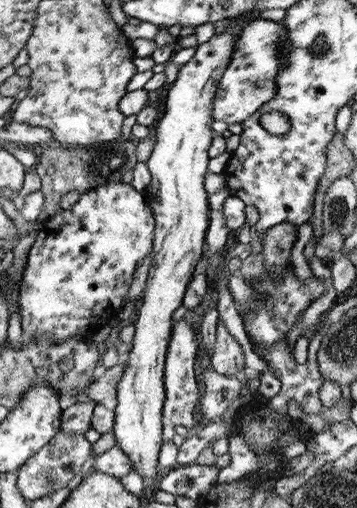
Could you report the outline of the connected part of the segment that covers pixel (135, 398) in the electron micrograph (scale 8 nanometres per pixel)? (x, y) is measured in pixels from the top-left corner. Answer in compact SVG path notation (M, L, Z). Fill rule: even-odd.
M239 22L235 26L213 36L205 43L195 47L195 56L179 70L175 84L171 84L167 92L165 110L161 118L155 124L156 145L152 149L151 158L146 164L151 173L151 182L144 190L149 200L151 210L154 211L157 228L154 230L154 249L151 267L149 267L147 284L142 293L141 308L138 310L135 321L135 334L133 343L125 360L125 366L121 381L116 389L118 404L115 408L114 432L117 444L127 453L133 461L133 470L137 471L144 479L145 484L151 484L157 472L159 448L161 448L161 410L166 403L166 359L169 353L171 332L173 332L173 312L183 304L183 296L187 292L189 280L193 278L193 272L197 271L198 262L204 256L206 250L206 234L209 229L209 204L207 204L207 191L205 187L206 174L209 172L210 148L213 144L213 122L215 90L218 90L223 73L227 65L231 64L234 50L238 46L239 33L243 32L249 22Z

